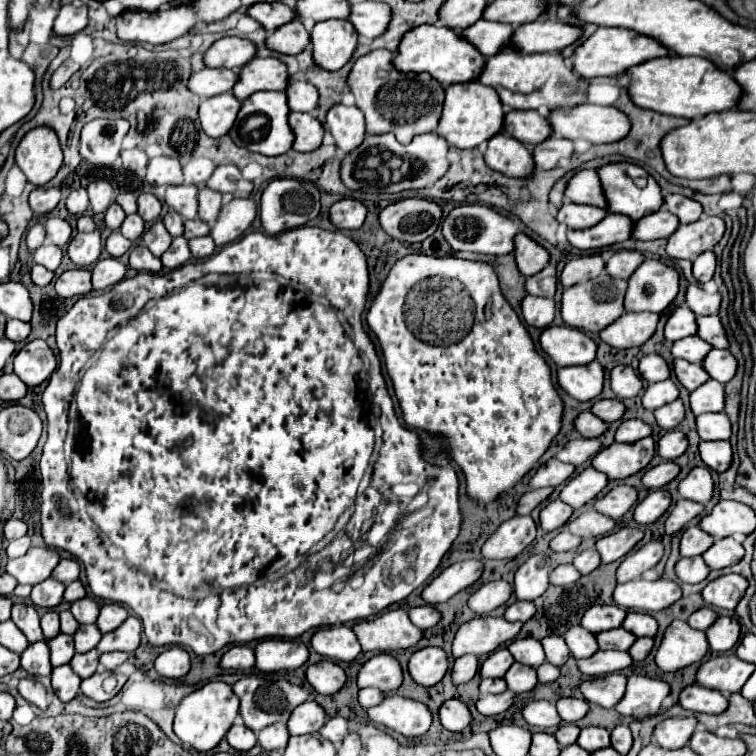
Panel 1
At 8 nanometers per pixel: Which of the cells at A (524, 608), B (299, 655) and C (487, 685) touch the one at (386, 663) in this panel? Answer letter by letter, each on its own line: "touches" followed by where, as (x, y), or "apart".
A: apart
B: apart
C: apart

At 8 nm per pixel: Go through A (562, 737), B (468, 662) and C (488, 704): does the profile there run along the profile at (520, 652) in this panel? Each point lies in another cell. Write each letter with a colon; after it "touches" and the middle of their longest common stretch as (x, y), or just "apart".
A: apart
B: apart
C: apart

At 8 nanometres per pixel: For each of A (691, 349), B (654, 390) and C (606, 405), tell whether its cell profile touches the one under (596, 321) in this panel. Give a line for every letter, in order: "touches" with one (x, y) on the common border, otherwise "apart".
A: apart
B: apart
C: apart

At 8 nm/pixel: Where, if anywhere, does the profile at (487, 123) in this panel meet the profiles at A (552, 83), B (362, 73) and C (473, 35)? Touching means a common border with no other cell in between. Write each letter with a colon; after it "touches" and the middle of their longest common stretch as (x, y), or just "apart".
A: touches (495, 92)
B: touches (441, 109)
C: apart

